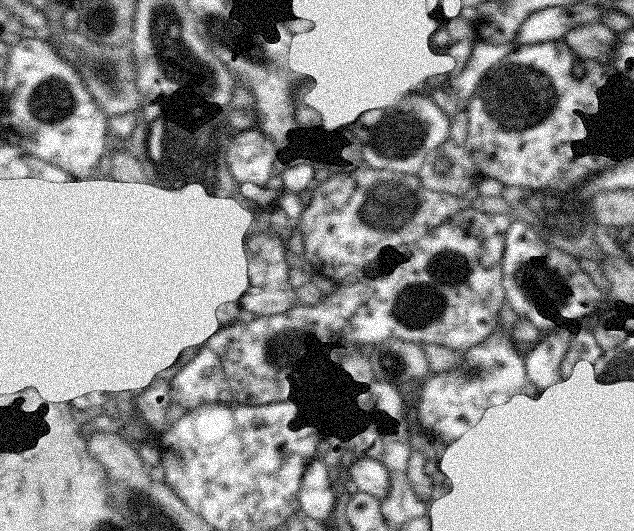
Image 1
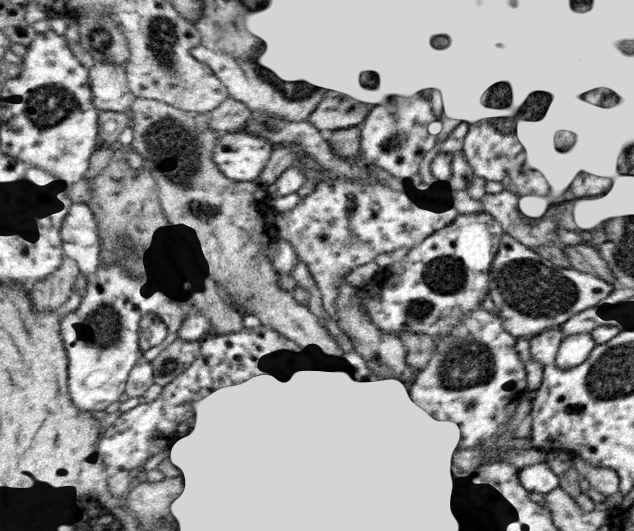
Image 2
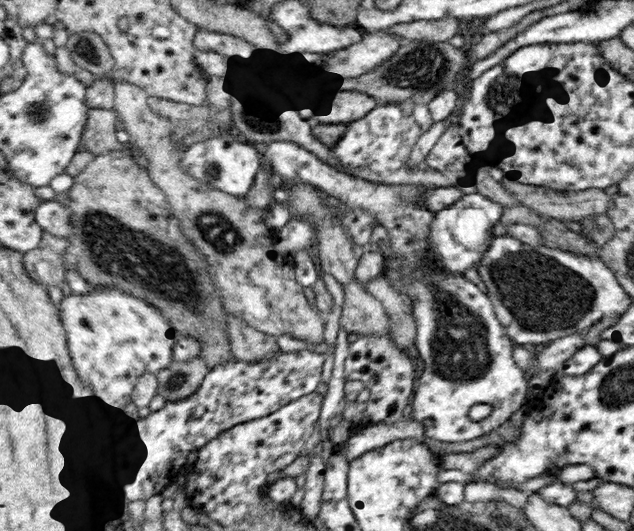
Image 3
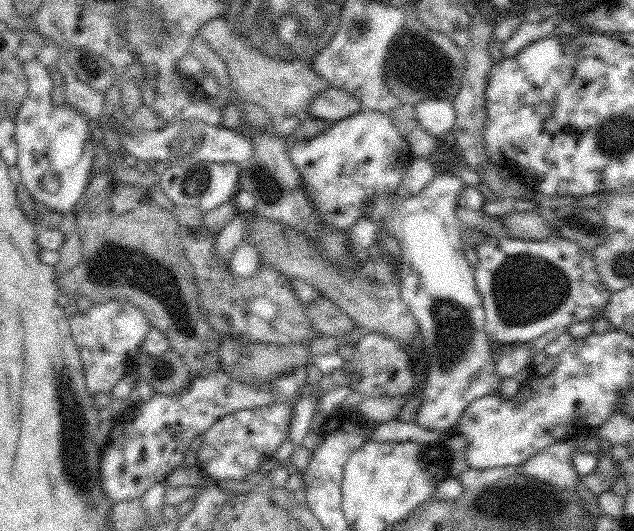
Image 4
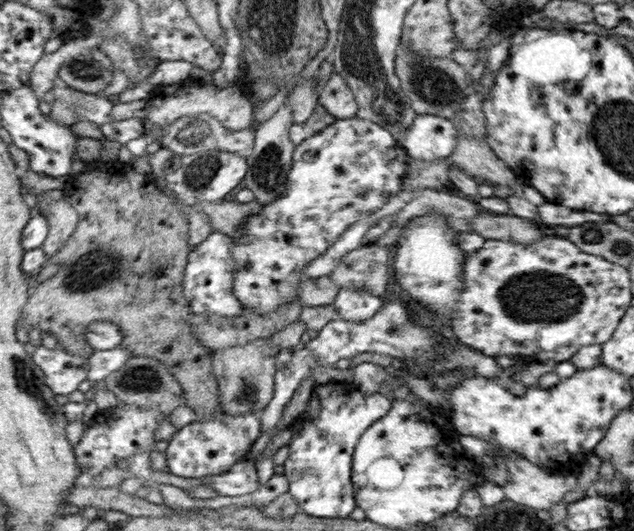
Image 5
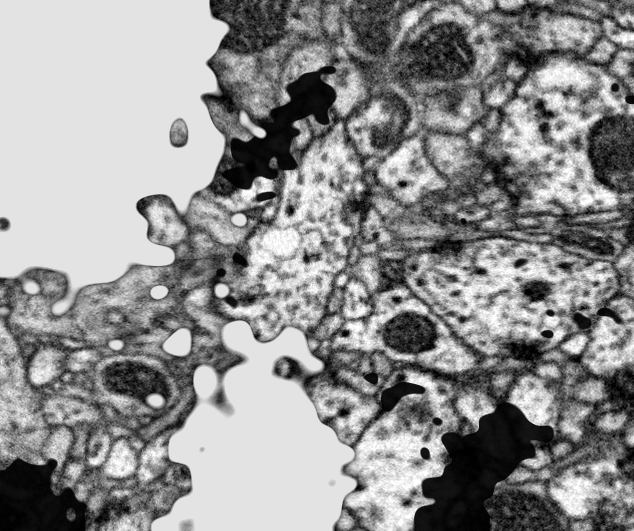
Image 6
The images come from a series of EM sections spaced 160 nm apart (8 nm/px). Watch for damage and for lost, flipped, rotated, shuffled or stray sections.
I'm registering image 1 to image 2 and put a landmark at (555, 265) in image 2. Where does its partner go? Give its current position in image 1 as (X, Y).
(562, 264)

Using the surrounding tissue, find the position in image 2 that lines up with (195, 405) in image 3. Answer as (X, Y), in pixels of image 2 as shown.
(184, 391)

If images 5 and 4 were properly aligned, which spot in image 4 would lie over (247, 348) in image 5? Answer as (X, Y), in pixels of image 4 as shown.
(247, 361)

